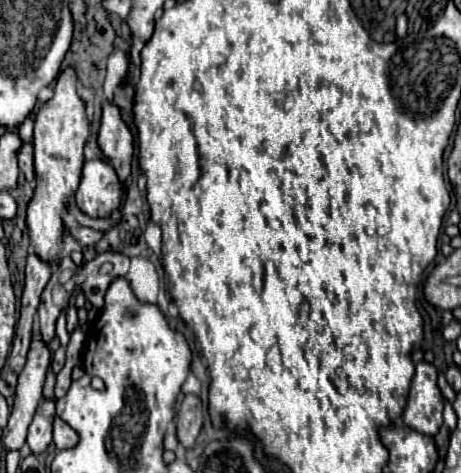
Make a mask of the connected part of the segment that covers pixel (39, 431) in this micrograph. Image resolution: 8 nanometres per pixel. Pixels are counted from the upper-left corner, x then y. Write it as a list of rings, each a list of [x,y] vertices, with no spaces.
[[[44,399],[42,407],[36,411],[32,425],[28,429],[28,447],[34,455],[44,453],[52,443],[52,417],[54,417],[54,399]]]

